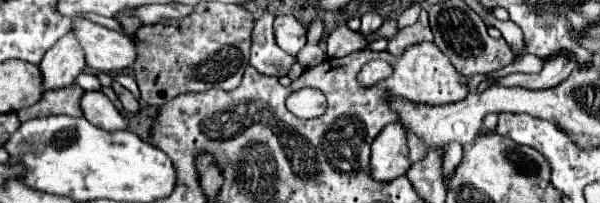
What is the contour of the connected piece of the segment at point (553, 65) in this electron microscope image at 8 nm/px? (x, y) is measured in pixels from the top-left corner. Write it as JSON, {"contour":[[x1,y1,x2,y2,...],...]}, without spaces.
{"contour":[[556,55,544,61,544,67,540,73,526,75,526,73,512,73,506,77,496,79,498,85,504,87,526,87,526,89,548,89,558,83,562,83,570,71,578,67,578,61,574,61,572,55]]}

